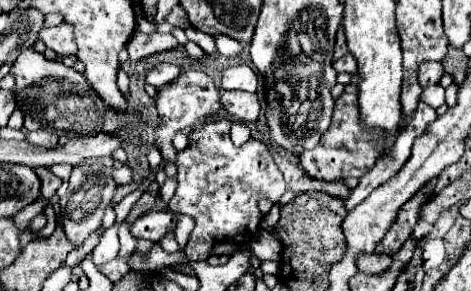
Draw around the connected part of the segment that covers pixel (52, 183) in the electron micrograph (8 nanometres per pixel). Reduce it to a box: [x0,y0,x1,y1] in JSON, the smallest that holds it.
[36,168,62,198]

